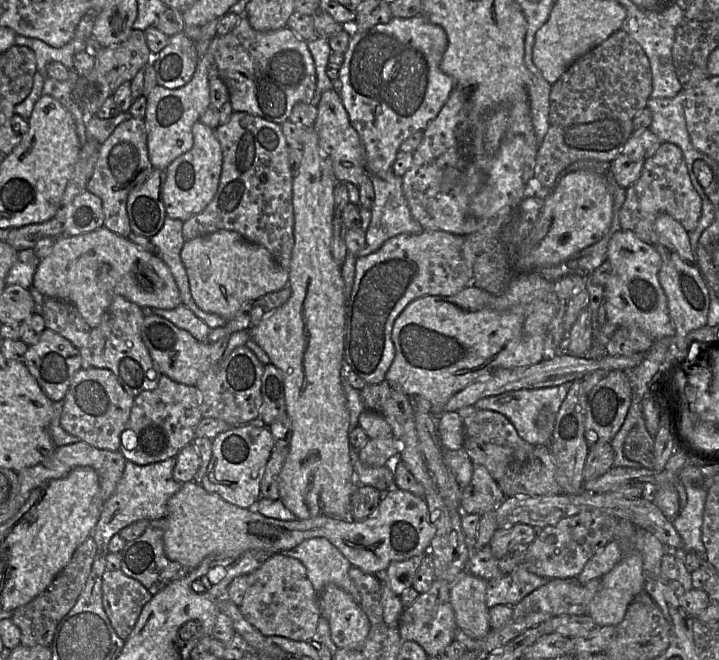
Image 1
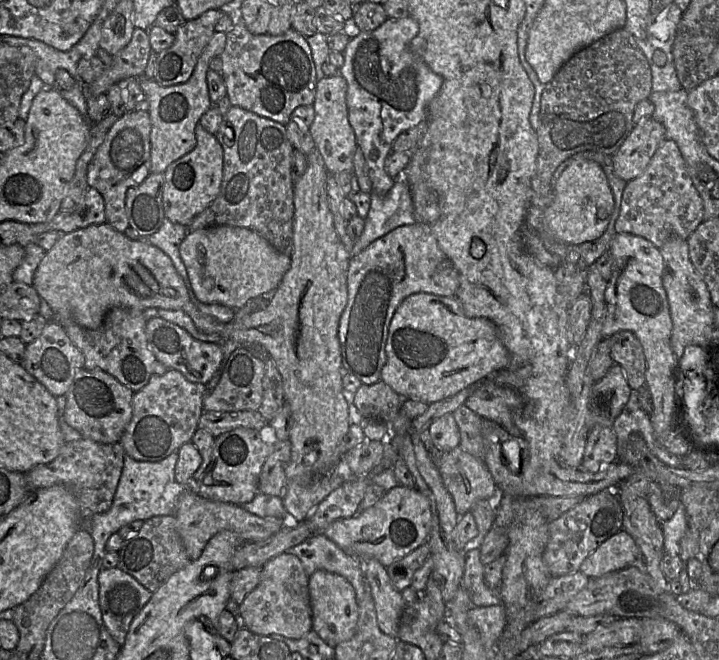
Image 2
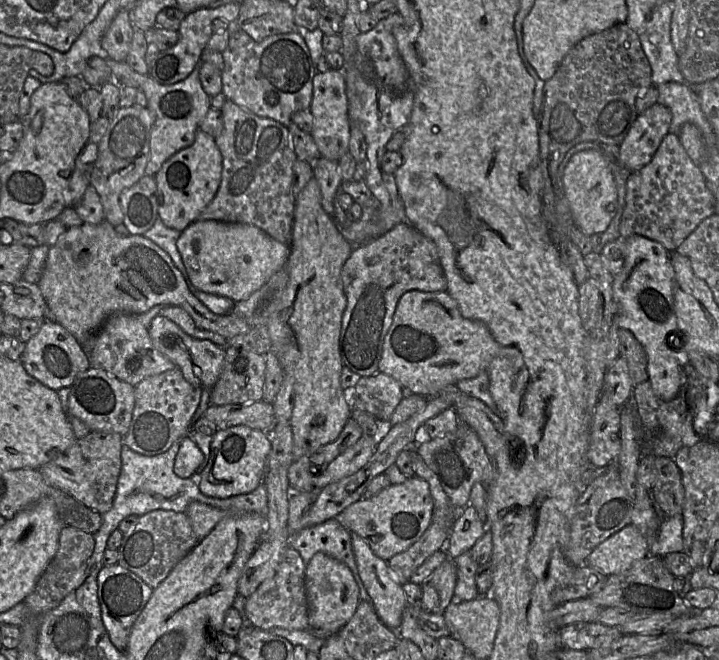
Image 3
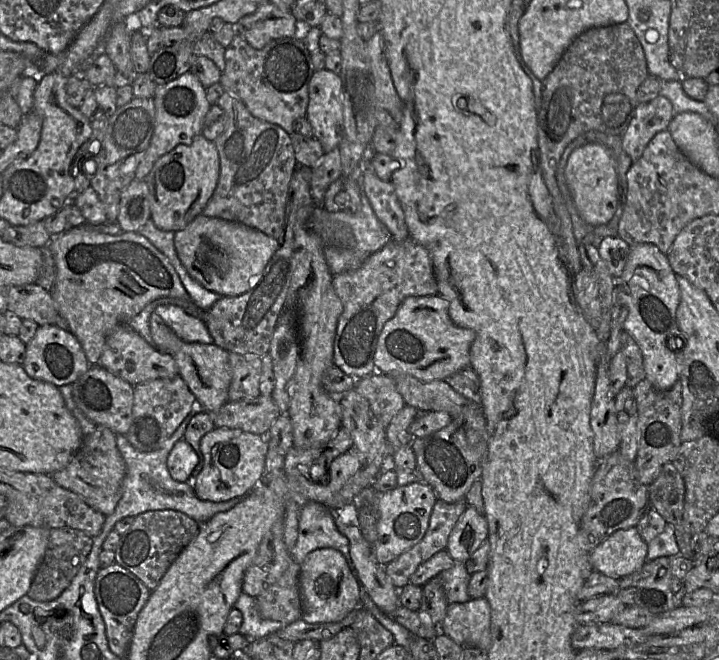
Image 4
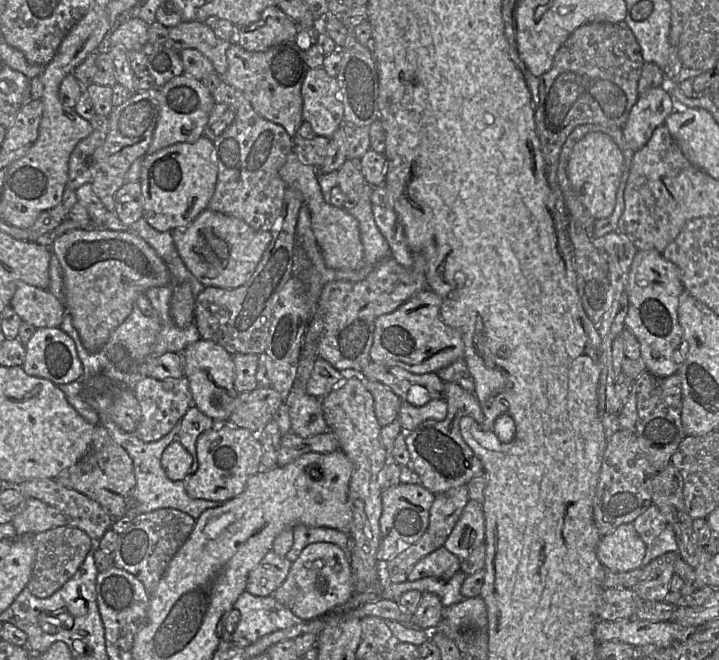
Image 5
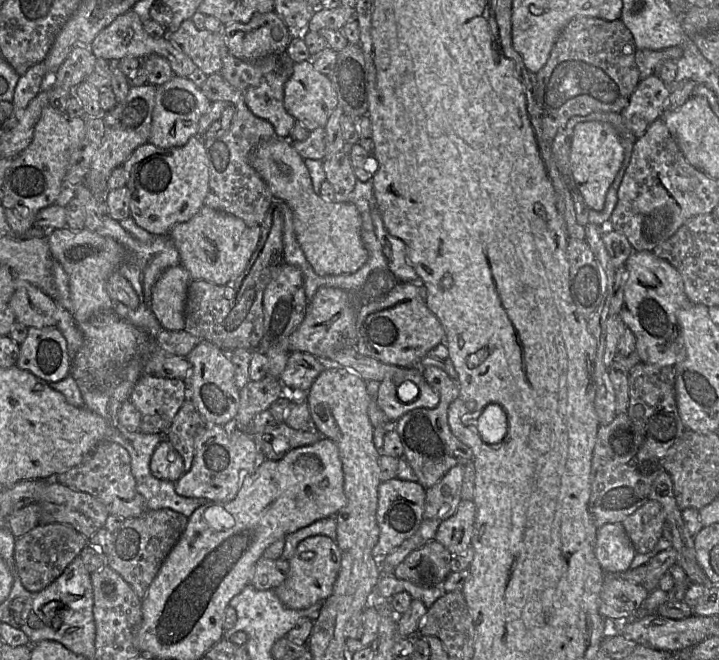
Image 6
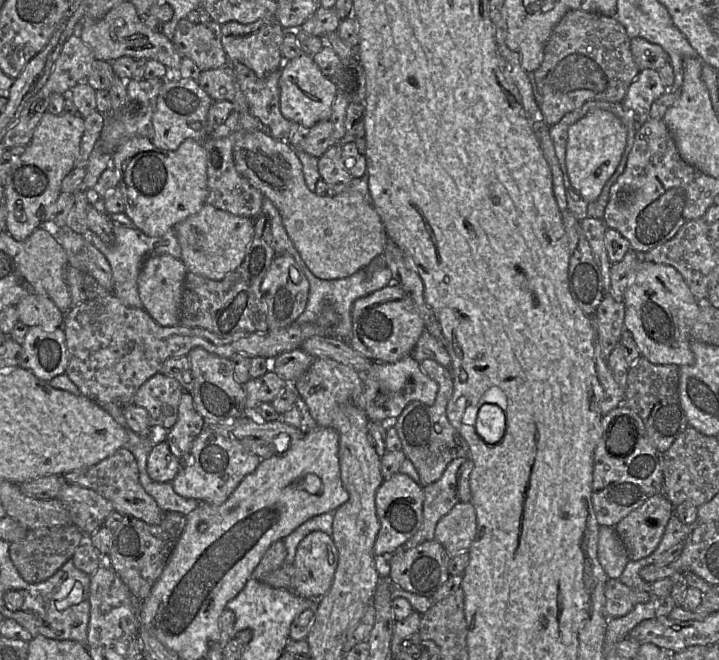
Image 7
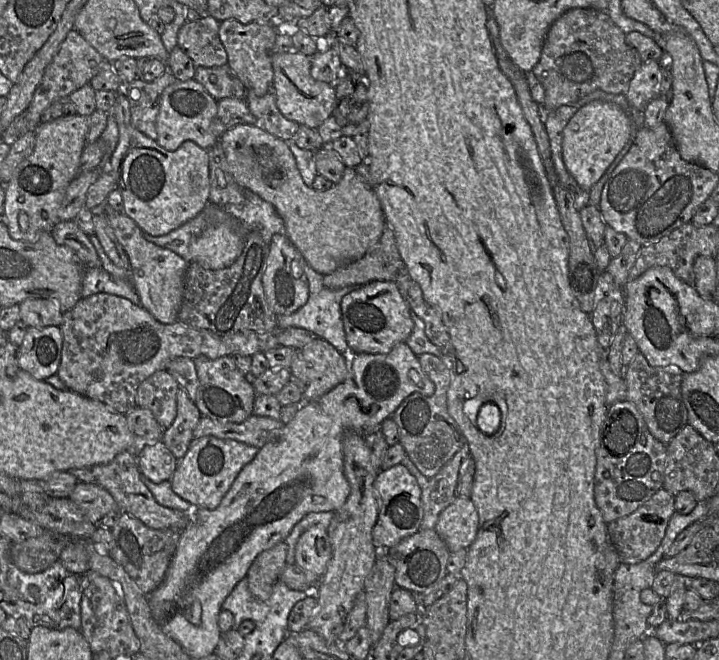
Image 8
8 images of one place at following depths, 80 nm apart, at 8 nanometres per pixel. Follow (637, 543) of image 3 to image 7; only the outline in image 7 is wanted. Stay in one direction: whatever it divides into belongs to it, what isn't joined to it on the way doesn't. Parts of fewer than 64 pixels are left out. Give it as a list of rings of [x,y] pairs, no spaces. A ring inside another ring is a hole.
[[[600,526],[598,560],[608,578],[618,579],[629,557],[614,527]]]

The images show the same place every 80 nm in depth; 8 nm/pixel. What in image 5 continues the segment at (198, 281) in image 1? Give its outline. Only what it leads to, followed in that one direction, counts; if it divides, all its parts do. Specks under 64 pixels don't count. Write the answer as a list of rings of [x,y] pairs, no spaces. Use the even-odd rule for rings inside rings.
[[[206,208],[188,226],[171,231],[175,247],[187,269],[205,287],[234,289],[245,284],[254,273],[272,240],[271,231],[256,230],[244,220]]]

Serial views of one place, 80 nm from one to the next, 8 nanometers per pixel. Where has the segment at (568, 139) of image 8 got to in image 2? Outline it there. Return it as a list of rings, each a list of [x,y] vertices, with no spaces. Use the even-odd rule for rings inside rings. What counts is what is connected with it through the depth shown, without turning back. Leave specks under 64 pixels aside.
[[[573,160],[557,179],[551,203],[543,212],[546,234],[567,244],[579,245],[600,238],[614,209],[614,196],[603,167],[592,160]]]

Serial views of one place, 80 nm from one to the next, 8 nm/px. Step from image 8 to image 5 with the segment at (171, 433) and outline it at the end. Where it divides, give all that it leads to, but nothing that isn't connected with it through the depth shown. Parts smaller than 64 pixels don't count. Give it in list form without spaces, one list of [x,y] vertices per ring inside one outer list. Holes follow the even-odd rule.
[[[192,404],[180,422],[181,427],[177,436],[177,441],[184,446],[193,458],[192,465],[188,472],[188,475],[192,475],[198,470],[196,451],[197,439],[203,432],[212,429],[215,425],[215,421]]]

